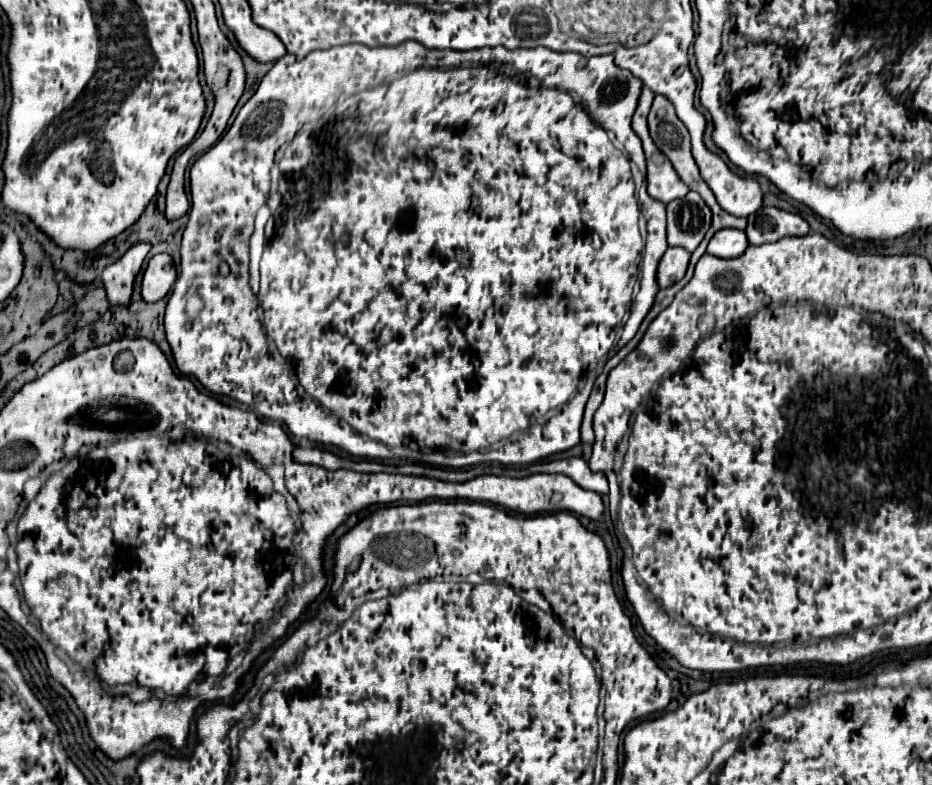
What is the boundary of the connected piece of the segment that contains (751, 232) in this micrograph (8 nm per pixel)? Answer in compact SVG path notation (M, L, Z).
M776 207L758 209L748 217L748 227L746 227L750 245L772 243L782 237L804 237L808 233L810 225L800 215Z

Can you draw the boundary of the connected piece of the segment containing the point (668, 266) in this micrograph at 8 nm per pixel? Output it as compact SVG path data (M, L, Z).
M670 247L658 265L658 275L656 275L658 285L662 289L666 289L672 283L678 283L688 269L688 261L690 261L690 253L686 249Z

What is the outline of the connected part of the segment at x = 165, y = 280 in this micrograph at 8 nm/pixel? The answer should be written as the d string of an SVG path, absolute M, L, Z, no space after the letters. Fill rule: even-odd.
M162 253L162 255L154 255L144 271L144 279L142 279L142 299L146 303L154 303L158 299L162 299L170 287L174 285L176 279L176 269L172 263L172 257Z

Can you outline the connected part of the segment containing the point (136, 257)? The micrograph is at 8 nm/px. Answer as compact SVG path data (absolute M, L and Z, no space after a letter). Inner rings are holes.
M136 243L116 263L112 263L104 269L102 283L104 283L104 289L108 293L110 303L128 305L134 279L140 271L142 261L148 255L148 251L150 251L150 243Z

